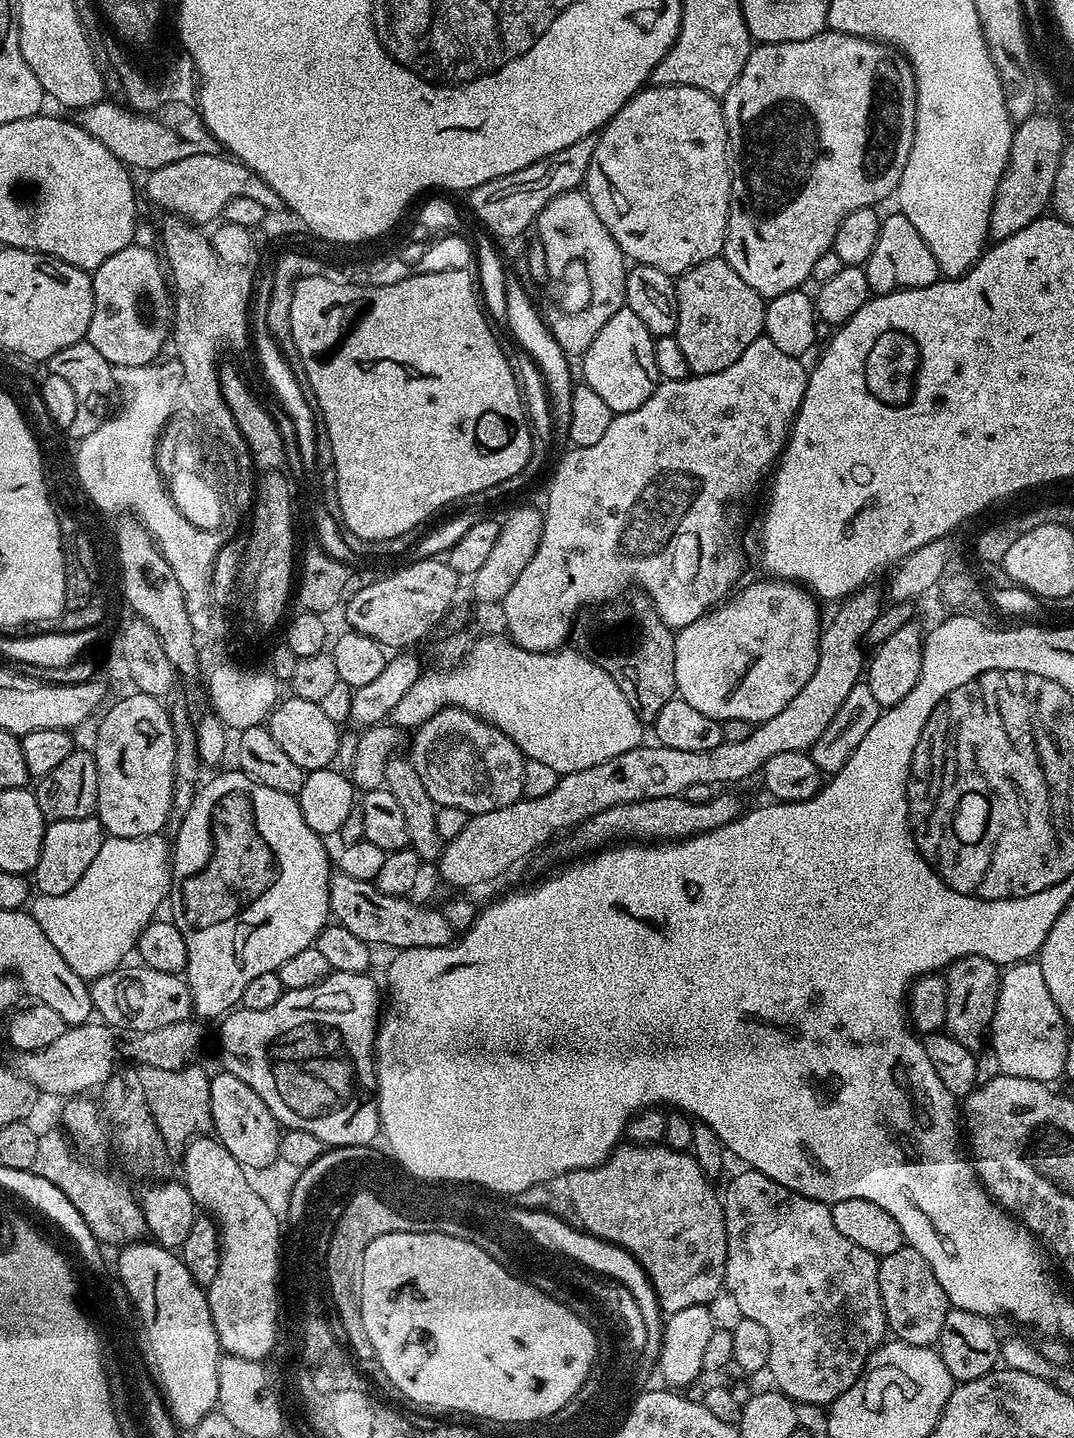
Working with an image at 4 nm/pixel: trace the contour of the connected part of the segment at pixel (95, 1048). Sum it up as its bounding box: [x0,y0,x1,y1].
[15,1022,120,1098]

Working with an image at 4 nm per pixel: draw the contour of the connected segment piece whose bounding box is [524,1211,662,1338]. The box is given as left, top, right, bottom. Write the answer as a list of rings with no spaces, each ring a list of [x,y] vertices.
[[[539,1211],[537,1216],[524,1216],[524,1228],[536,1236],[536,1240],[544,1240],[544,1244],[552,1244],[551,1255],[560,1256],[564,1264],[571,1260],[577,1260],[580,1264],[585,1264],[588,1268],[593,1268],[596,1272],[605,1272],[608,1276],[613,1276],[617,1280],[619,1287],[623,1291],[629,1292],[634,1296],[634,1301],[638,1304],[641,1315],[644,1315],[647,1332],[652,1332],[653,1338],[656,1331],[662,1328],[662,1311],[657,1304],[656,1292],[649,1284],[647,1276],[644,1275],[643,1268],[636,1262],[636,1258],[624,1249],[616,1247],[615,1244],[608,1243],[607,1240],[584,1240],[584,1236],[576,1236],[576,1232],[568,1232],[568,1228],[560,1228],[553,1220],[544,1220],[544,1211]]]

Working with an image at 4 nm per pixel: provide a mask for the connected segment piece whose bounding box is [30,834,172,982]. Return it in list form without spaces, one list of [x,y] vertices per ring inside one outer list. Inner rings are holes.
[[[160,834],[138,838],[108,836],[102,842],[102,850],[98,850],[94,862],[90,862],[86,874],[78,878],[78,883],[72,889],[66,890],[66,894],[37,895],[31,901],[30,911],[38,926],[42,926],[42,934],[54,942],[54,950],[66,958],[70,970],[74,970],[74,974],[78,974],[85,982],[102,978],[102,974],[110,974],[115,968],[121,967],[127,961],[124,959],[128,951],[137,947],[144,927],[152,923],[159,913],[156,911],[160,903],[169,899],[172,887],[170,844],[164,838]]]

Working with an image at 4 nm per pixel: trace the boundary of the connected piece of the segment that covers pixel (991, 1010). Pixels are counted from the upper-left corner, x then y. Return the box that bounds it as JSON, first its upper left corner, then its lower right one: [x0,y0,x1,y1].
[946,956,1001,1054]

